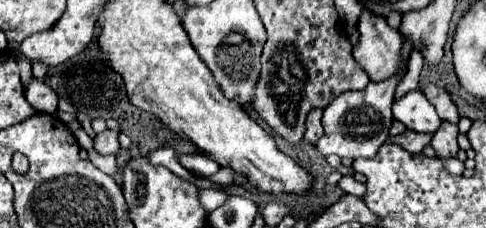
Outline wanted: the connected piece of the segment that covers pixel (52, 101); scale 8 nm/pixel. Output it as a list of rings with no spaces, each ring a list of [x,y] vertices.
[[[36,76],[30,78],[30,84],[26,88],[26,100],[38,112],[46,112],[46,114],[58,112],[58,96]]]

